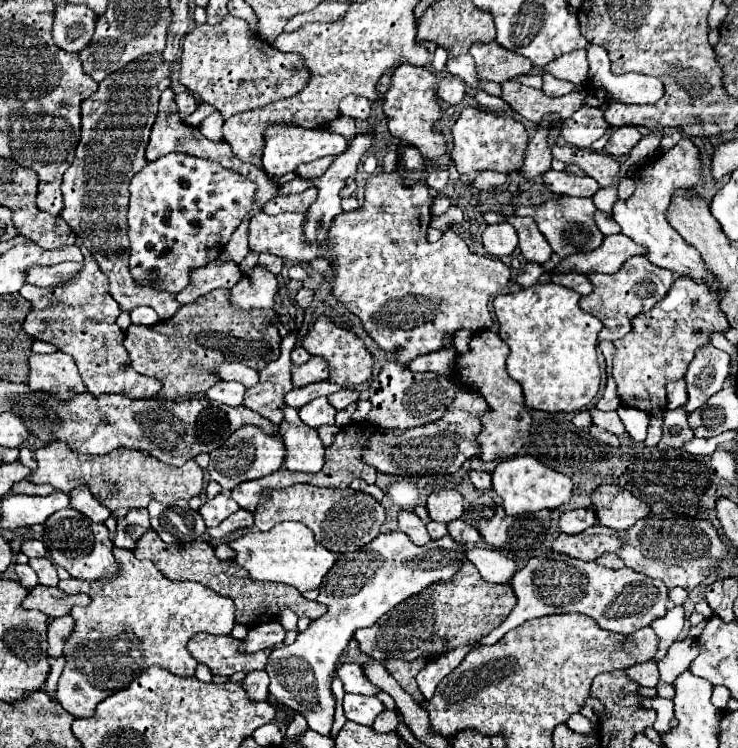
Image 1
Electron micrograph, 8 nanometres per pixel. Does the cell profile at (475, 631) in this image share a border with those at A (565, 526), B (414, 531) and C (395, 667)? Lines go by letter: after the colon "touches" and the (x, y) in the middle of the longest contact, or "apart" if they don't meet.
A: apart
B: apart
C: touches (404, 659)

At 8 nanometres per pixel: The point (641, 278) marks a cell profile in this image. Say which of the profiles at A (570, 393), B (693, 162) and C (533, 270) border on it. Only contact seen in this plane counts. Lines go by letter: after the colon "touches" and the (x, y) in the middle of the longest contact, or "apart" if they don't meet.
A: touches (593, 315)
B: touches (660, 266)
C: apart

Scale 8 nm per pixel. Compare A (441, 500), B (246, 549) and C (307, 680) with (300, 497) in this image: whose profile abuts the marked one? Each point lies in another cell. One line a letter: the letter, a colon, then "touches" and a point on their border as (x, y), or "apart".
A: apart
B: touches (308, 528)
C: touches (363, 546)

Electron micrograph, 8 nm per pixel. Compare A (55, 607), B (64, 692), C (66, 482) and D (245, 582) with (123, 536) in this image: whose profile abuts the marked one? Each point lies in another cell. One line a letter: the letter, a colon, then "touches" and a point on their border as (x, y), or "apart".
A: apart
B: touches (123, 548)
C: touches (130, 510)
D: touches (139, 538)

